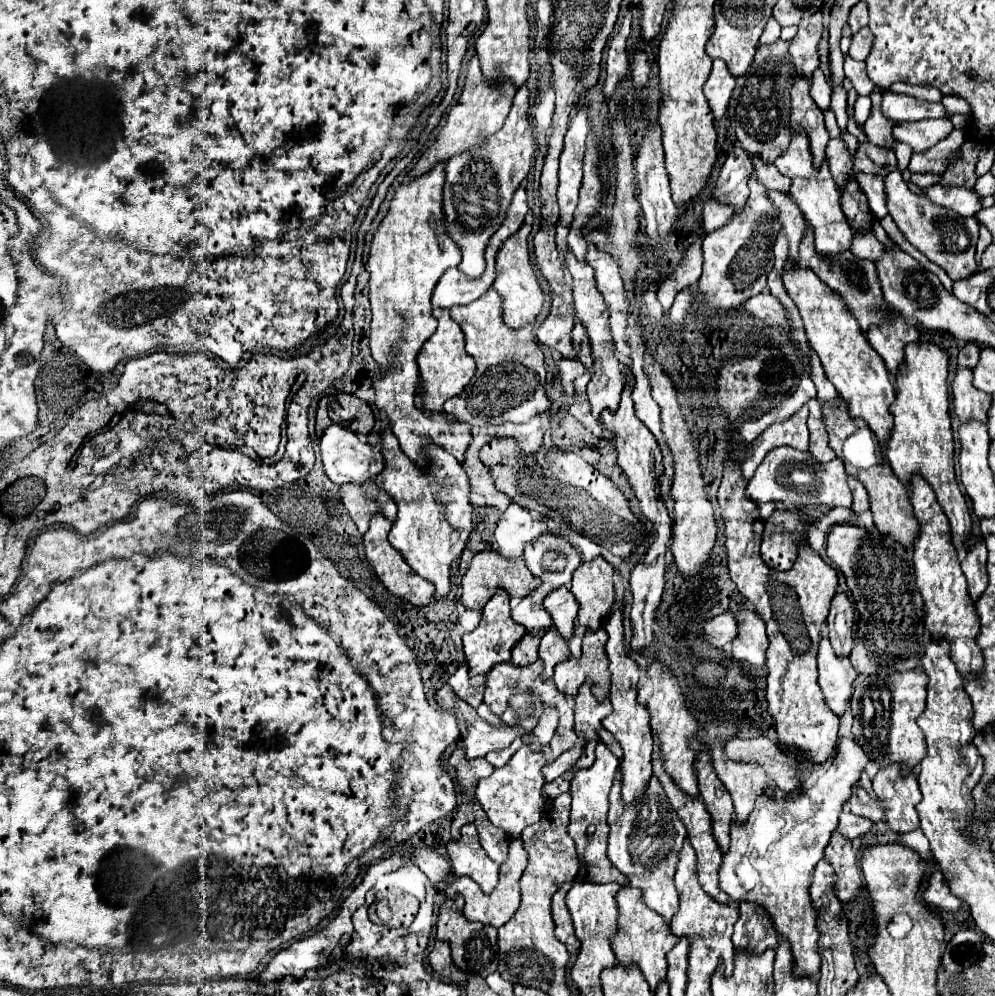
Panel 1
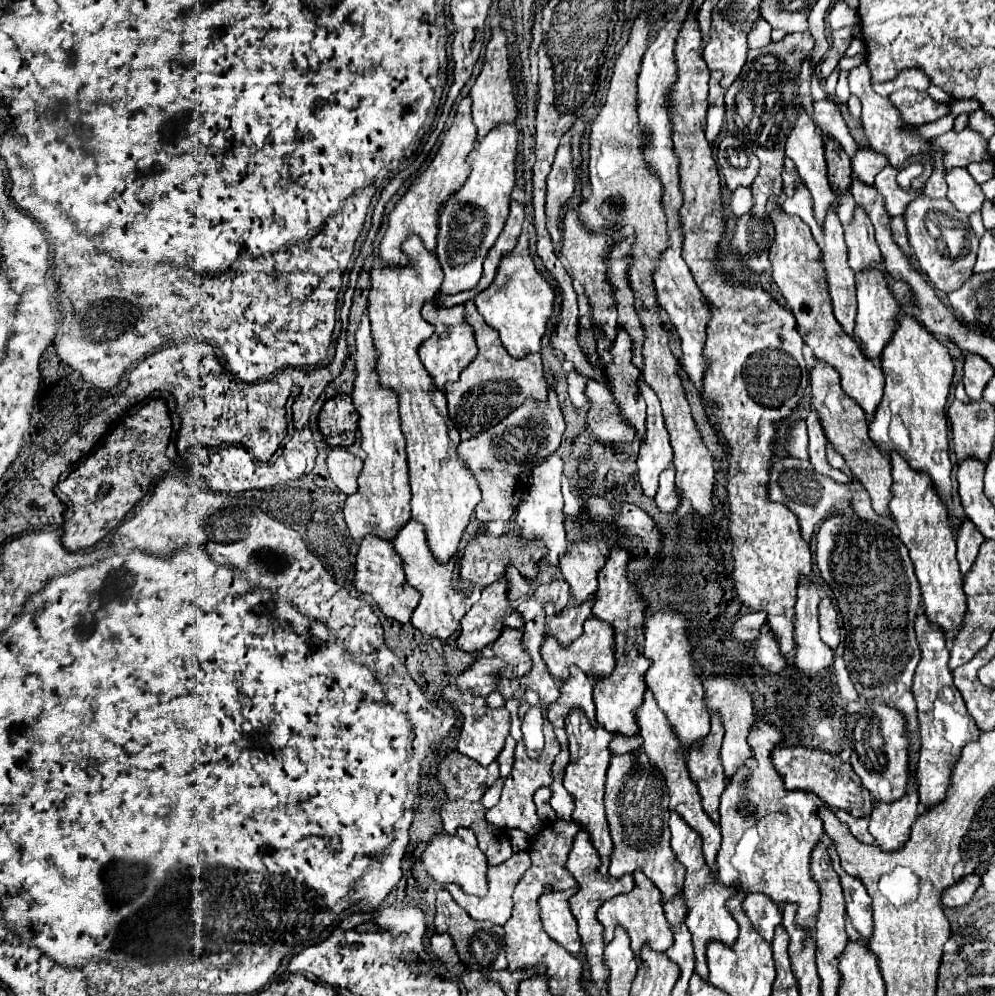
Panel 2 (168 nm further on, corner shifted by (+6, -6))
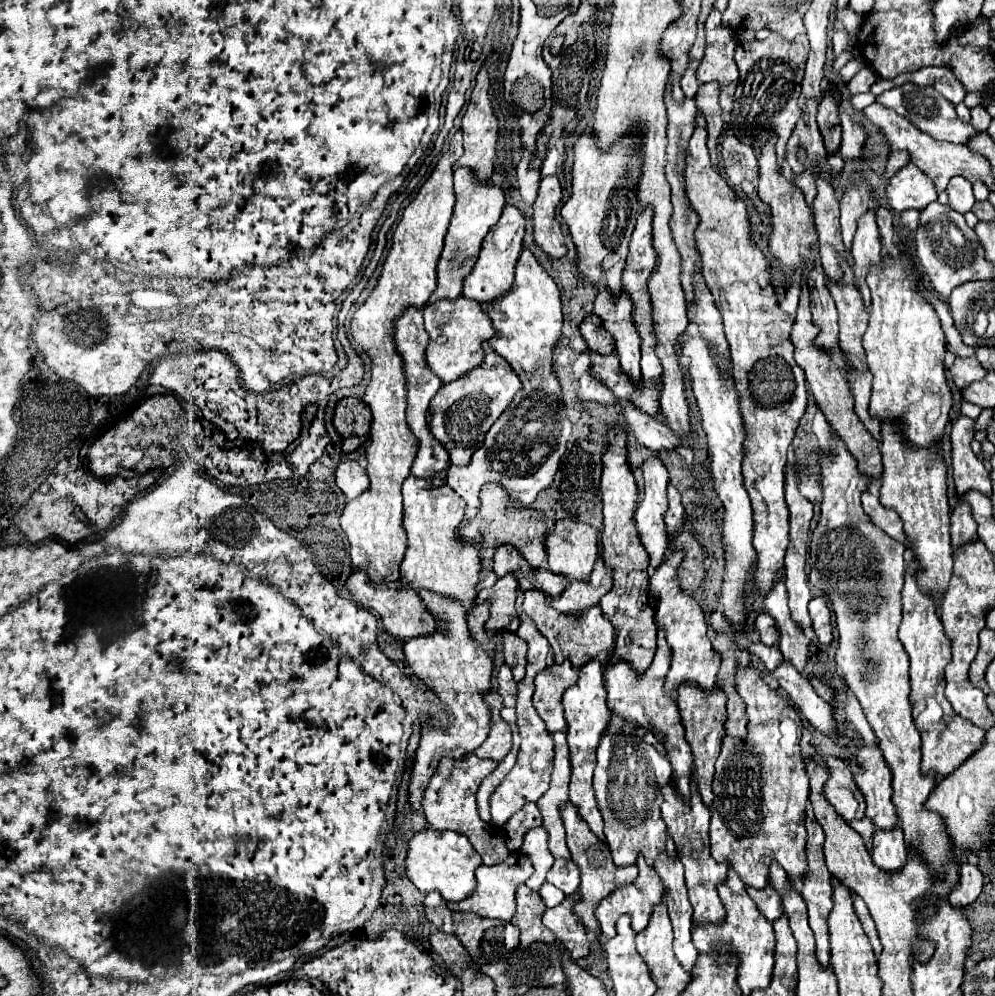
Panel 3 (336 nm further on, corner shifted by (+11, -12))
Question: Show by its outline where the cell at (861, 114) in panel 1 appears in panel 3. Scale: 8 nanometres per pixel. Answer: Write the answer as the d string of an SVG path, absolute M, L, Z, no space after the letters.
M869 92L851 96L851 104L853 104L853 108L855 108L855 110L863 110L863 108L867 108L867 106L869 106L869 104L873 104L873 102L875 102L875 96L871 96Z

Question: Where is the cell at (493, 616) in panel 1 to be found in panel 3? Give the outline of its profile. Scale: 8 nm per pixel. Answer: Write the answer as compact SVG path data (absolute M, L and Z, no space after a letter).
M515 576L499 578L491 588L477 594L475 604L489 604L489 620L485 622L487 630L499 632L505 630L515 616L515 598L517 598L517 580Z

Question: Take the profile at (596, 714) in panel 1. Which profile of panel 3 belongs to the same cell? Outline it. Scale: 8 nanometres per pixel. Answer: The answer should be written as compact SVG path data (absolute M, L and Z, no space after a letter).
M565 660L563 664L553 664L545 672L537 674L533 704L543 718L549 734L565 732L567 724L563 718L561 696L569 686L575 684L577 678L577 670L569 664L569 660Z

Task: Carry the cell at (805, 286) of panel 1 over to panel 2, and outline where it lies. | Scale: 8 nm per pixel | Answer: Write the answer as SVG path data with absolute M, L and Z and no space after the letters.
M774 198L768 202L774 224L774 240L770 250L770 262L772 262L772 278L786 298L792 314L798 322L798 332L804 338L804 342L812 348L814 356L830 366L834 366L840 372L842 378L842 390L854 398L864 412L874 414L876 406L882 400L882 388L884 388L884 374L870 358L862 354L858 344L842 330L838 320L832 314L830 306L830 294L826 290L826 270L822 270L820 264L820 250L814 242L810 228L794 216L788 216L782 212L782 208L776 204Z

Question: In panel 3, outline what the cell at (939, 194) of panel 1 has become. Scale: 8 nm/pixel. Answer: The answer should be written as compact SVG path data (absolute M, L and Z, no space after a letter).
M957 176L949 182L947 186L947 196L949 196L949 206L961 214L969 212L975 204L975 196L971 192L971 182Z

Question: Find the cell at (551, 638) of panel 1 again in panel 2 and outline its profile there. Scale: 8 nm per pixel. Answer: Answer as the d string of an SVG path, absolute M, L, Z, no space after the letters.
M596 598L582 602L582 606L574 606L574 602L570 602L562 612L556 612L554 604L546 604L546 636L554 636L562 646L569 646L582 634L582 624L592 614L594 600Z

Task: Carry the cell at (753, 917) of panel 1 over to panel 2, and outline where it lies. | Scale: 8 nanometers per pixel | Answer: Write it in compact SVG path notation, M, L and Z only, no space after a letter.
M748 894L744 900L744 912L752 920L754 928L768 940L772 942L774 938L774 928L782 922L782 910L770 902L764 894Z

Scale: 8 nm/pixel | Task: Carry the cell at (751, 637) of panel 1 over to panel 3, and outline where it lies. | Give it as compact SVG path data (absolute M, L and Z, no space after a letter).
M781 660L781 664L771 672L771 676L779 682L781 688L785 688L799 708L801 716L807 718L819 732L831 736L835 734L835 720L831 706L817 696L813 686L799 674L797 668L789 660Z

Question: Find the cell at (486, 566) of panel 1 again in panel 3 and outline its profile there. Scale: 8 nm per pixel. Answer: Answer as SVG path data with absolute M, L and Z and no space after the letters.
M487 484L485 490L481 490L481 508L479 514L459 530L461 538L465 542L471 544L479 544L479 546L505 546L511 544L515 546L523 558L529 562L531 570L541 568L541 562L547 560L547 552L545 552L545 520L539 520L533 510L521 510L521 512L505 512L505 490L497 488L497 484Z

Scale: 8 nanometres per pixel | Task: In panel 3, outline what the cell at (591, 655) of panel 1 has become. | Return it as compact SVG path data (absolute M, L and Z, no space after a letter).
M529 590L523 594L523 610L525 614L537 624L539 632L545 634L545 638L549 640L553 654L555 654L555 662L561 662L561 656L567 658L575 668L583 668L583 664L587 660L593 660L597 656L607 654L609 650L613 650L615 644L615 628L609 624L609 620L603 618L601 608L593 606L585 612L579 614L563 614L557 612L549 606L549 600L545 594L537 592L537 590Z

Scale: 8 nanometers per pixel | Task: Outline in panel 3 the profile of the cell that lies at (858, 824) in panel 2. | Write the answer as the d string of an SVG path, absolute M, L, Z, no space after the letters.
M869 818L849 822L849 826L861 834L861 838L863 838L863 842L865 842L867 850L869 850L869 848L873 848L873 842L871 842L871 838L873 838L873 822L871 822Z

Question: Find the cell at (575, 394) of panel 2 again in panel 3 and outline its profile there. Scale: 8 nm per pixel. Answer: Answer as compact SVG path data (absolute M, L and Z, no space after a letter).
M585 372L581 378L579 378L579 388L577 388L577 396L579 400L585 400L585 402L615 402L615 396L605 390L603 386L597 384L597 380L591 378L589 372Z

